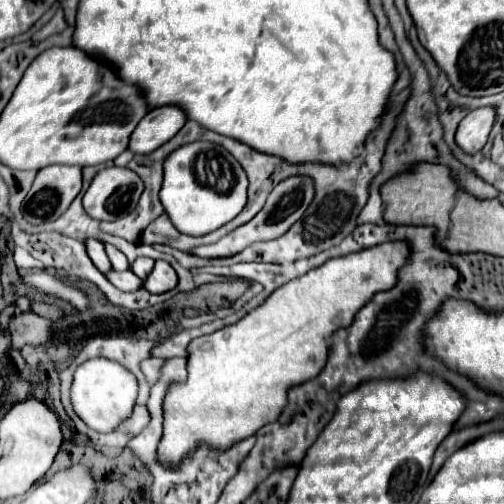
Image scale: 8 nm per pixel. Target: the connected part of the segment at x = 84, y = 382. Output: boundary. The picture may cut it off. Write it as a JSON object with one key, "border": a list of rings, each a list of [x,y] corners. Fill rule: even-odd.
{"border":[[[95,357],[77,367],[71,387],[71,401],[77,415],[91,429],[105,433],[105,431],[113,431],[123,419],[131,415],[137,399],[137,391],[139,391],[137,377],[127,367],[107,357]]]}

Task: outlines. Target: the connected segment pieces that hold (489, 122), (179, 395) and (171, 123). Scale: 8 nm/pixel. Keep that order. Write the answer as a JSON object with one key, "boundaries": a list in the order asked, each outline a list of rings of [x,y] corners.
{"boundaries":[[[[481,107],[477,111],[471,111],[459,125],[455,133],[457,145],[465,153],[477,153],[487,143],[487,137],[491,133],[495,121],[495,107]]],[[[387,241],[351,255],[333,257],[303,277],[297,277],[285,283],[281,289],[275,289],[257,309],[249,311],[235,325],[227,325],[211,335],[191,341],[187,361],[189,377],[185,383],[171,385],[165,397],[165,429],[159,443],[159,457],[175,467],[181,455],[193,451],[199,443],[225,449],[235,441],[253,435],[263,425],[275,421],[281,415],[281,409],[287,405],[287,391],[293,385],[315,379],[325,367],[333,333],[341,327],[349,327],[355,313],[367,305],[375,293],[393,289],[393,285],[397,285],[397,273],[407,263],[409,253],[407,241]]],[[[177,105],[155,107],[133,131],[129,149],[133,153],[153,153],[157,147],[173,139],[175,133],[185,123],[187,123],[187,115],[181,107]]]]}

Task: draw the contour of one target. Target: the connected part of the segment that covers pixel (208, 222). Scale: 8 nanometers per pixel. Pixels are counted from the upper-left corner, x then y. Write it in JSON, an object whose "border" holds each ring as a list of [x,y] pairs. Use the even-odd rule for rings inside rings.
{"border":[[[195,141],[173,151],[165,161],[161,203],[177,231],[185,235],[207,235],[237,217],[247,203],[247,175],[233,155],[221,145]]]}

